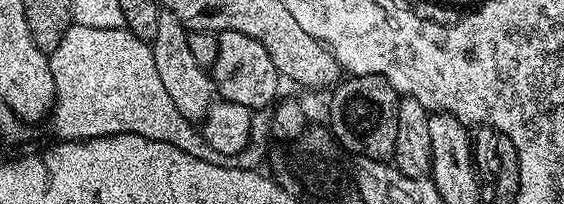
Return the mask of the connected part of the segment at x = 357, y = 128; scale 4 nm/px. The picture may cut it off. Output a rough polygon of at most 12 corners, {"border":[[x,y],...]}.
{"border":[[373,74],[331,91],[328,122],[349,155],[388,162],[396,89]]}

